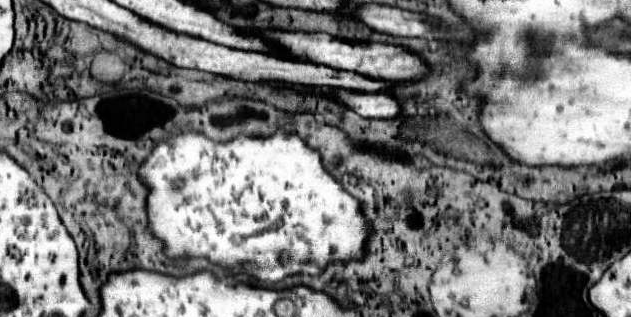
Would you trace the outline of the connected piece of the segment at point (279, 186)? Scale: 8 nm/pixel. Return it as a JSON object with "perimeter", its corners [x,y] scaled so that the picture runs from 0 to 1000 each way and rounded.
{"perimeter":[[[442,407],[442,413],[436,413],[426,432],[417,432],[417,426],[376,426],[376,432],[363,438],[363,445],[353,445],[353,451],[331,438],[319,413],[268,420],[265,432],[249,445],[249,457],[239,476],[239,489],[220,521],[220,546],[217,552],[220,552],[223,577],[233,590],[233,603],[236,603],[233,609],[233,659],[230,659],[233,666],[233,722],[236,722],[236,735],[246,754],[252,754],[258,767],[258,798],[281,842],[293,842],[296,817],[325,811],[334,830],[341,830],[344,842],[353,842],[363,874],[372,874],[376,861],[388,861],[395,874],[404,874],[414,893],[423,893],[423,886],[426,893],[442,893],[452,874],[461,874],[461,868],[471,868],[471,861],[490,861],[496,874],[506,874],[525,830],[575,823],[578,804],[582,804],[582,760],[588,748],[591,716],[578,703],[585,691],[575,678],[575,640],[544,596],[544,584],[515,533],[509,483],[502,470],[490,464],[471,420],[458,420],[452,407]]]}

